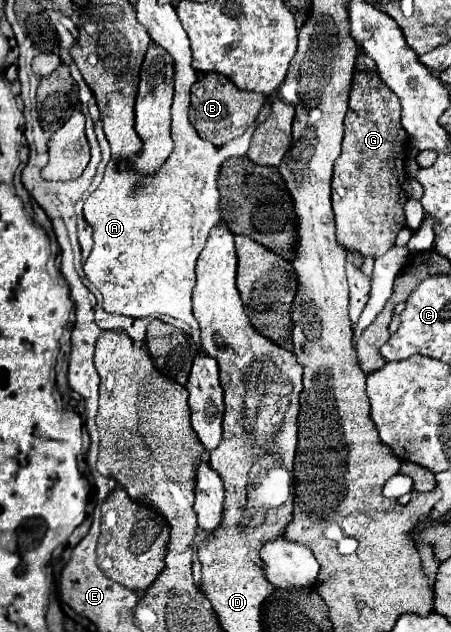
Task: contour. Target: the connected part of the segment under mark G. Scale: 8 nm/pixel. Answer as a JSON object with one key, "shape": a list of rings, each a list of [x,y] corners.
{"shape":[[[356,73],[350,91],[350,109],[344,119],[344,141],[342,153],[334,163],[334,179],[332,179],[332,207],[336,215],[338,229],[338,245],[346,251],[356,251],[362,257],[380,257],[388,249],[394,247],[398,231],[406,225],[404,219],[404,203],[406,195],[400,185],[406,179],[404,163],[408,153],[408,133],[400,125],[400,101],[396,95],[380,81],[380,77],[372,77],[368,73]]]}

